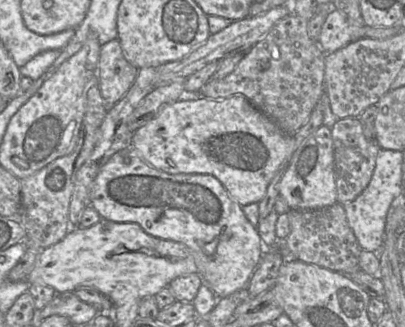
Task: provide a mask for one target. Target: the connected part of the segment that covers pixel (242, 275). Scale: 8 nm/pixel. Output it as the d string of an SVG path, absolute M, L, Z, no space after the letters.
M130 147L113 155L101 168L91 192L90 205L102 219L117 223L136 223L147 234L186 245L192 252L202 284L219 298L247 288L249 279L261 259L261 238L245 216L242 206L210 174L168 174L146 163Z

